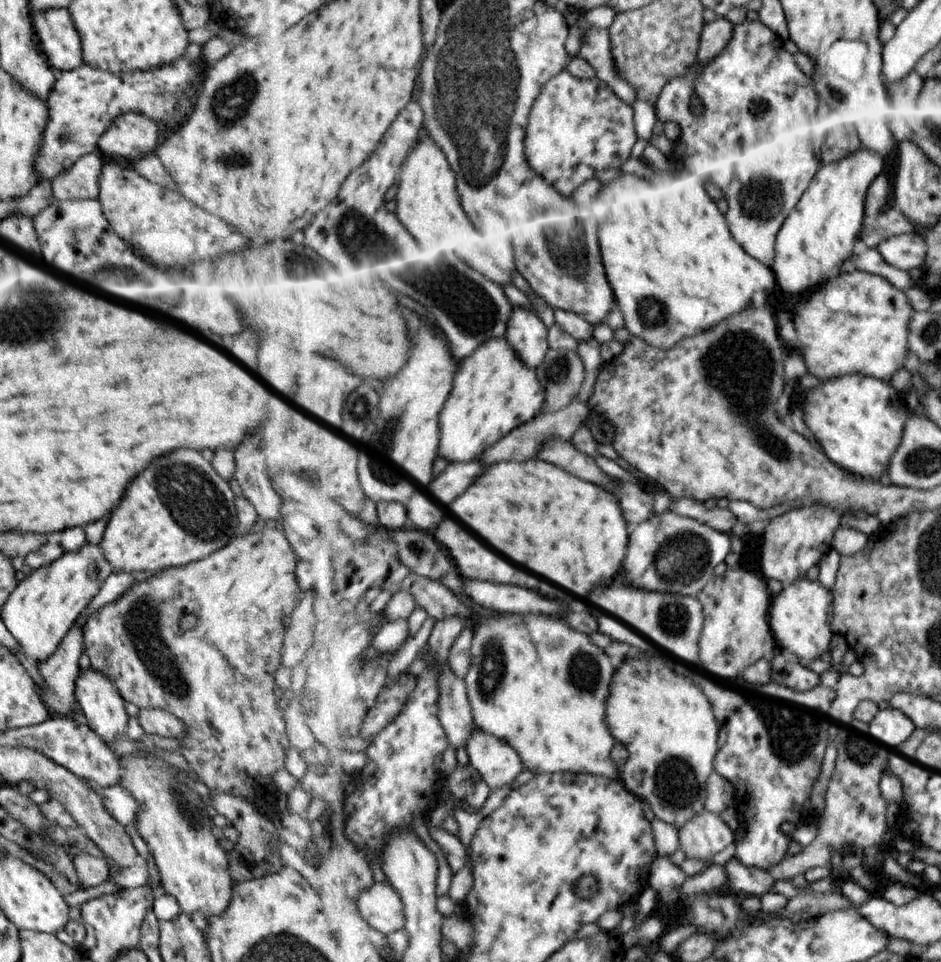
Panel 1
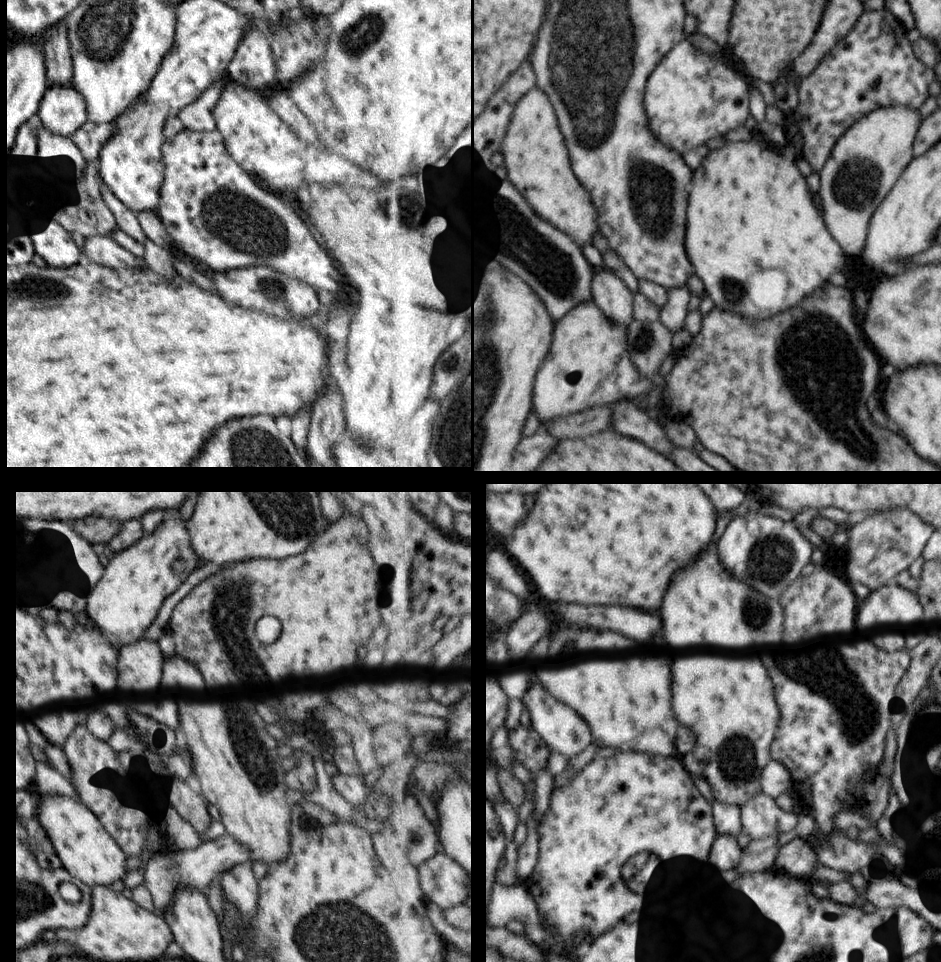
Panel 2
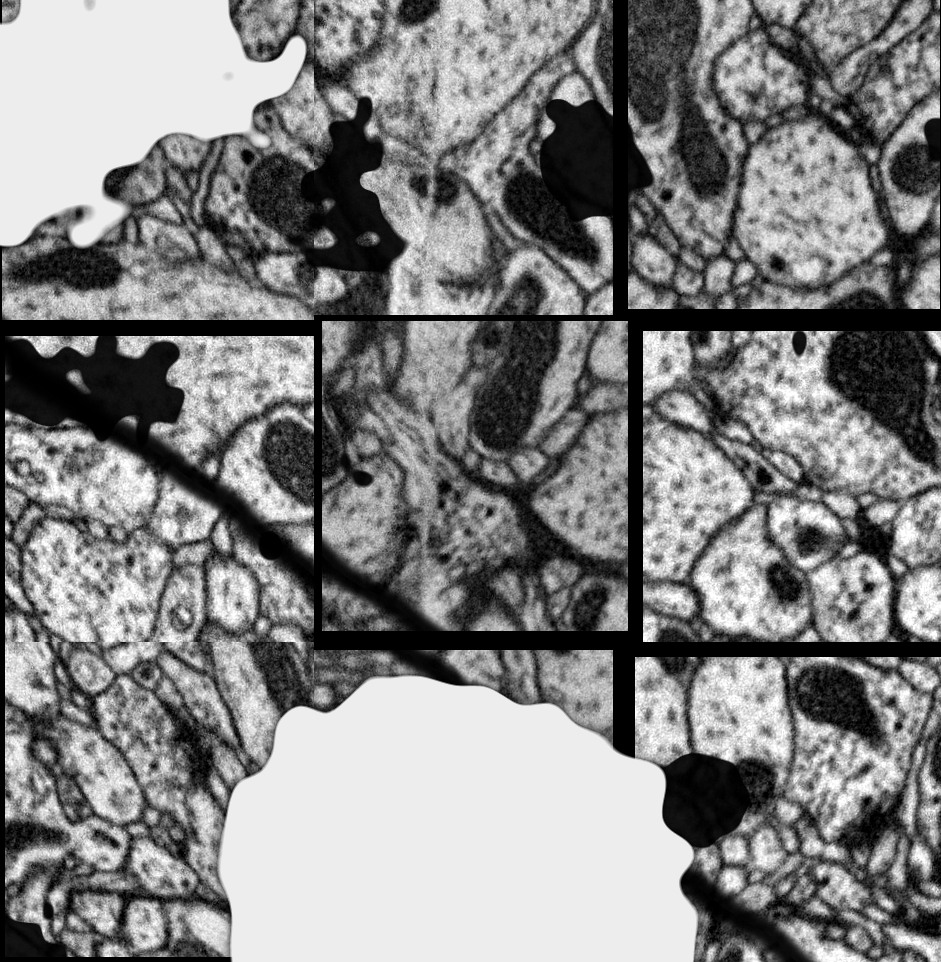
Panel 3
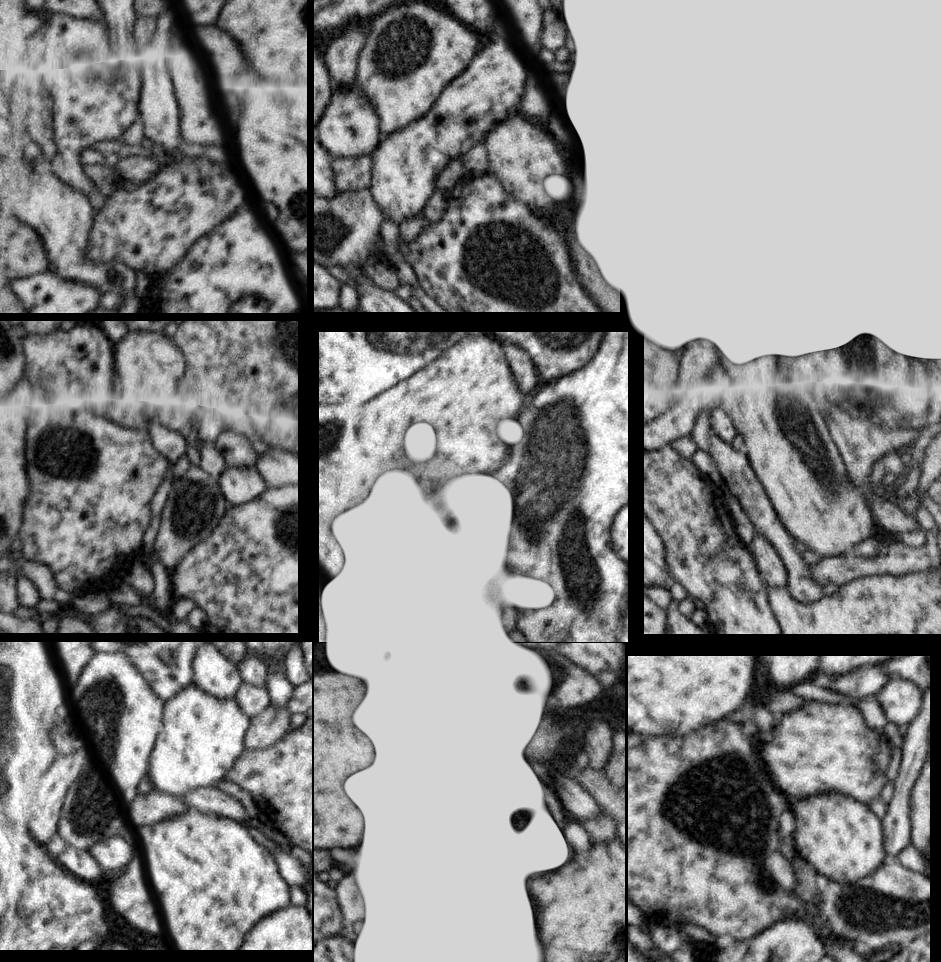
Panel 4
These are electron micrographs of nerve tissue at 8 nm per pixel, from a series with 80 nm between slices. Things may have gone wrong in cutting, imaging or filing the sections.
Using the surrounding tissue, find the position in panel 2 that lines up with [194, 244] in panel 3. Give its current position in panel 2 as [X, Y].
[148, 268]

